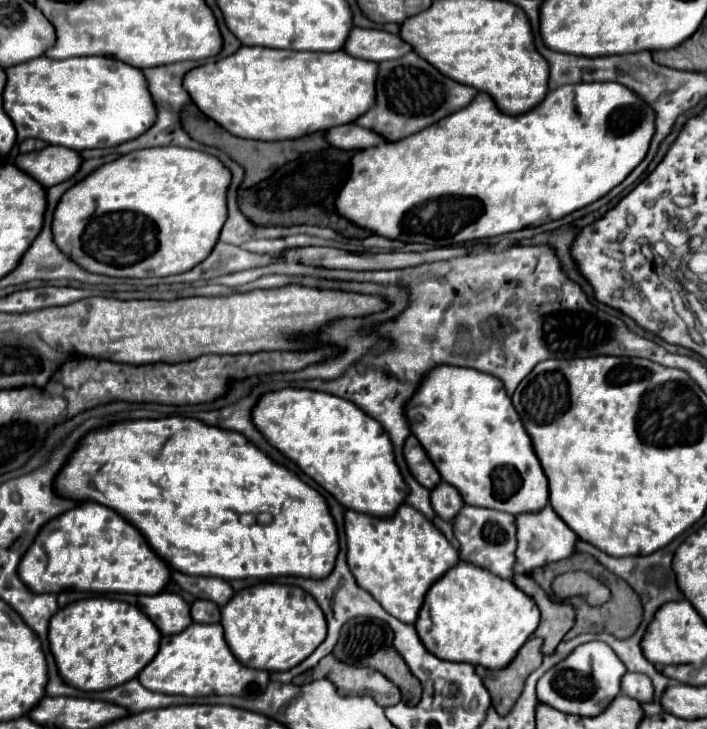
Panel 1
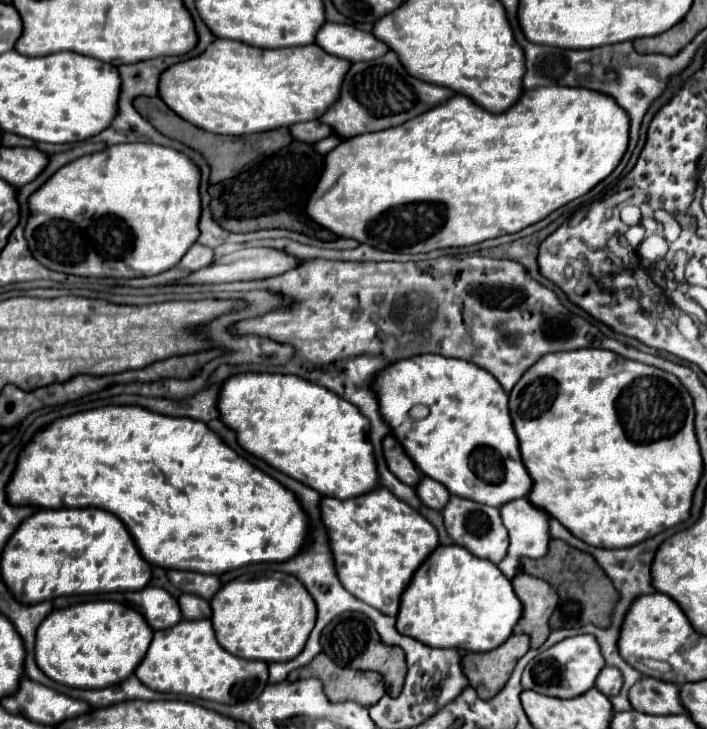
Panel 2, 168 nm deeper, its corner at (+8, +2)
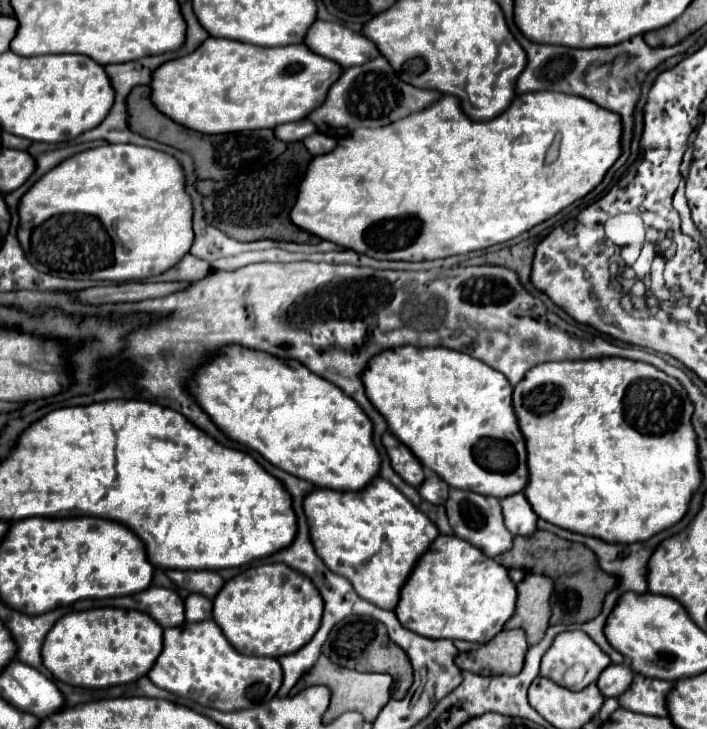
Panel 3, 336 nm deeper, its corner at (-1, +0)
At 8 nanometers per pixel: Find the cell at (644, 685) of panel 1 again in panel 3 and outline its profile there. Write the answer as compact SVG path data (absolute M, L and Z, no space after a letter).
M609 664L597 678L597 688L605 698L617 698L633 680L633 670L625 664Z

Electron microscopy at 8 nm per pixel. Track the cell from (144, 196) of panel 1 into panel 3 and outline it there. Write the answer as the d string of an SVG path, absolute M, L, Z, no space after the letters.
M105 144L63 160L23 194L17 238L25 258L39 272L73 280L129 282L163 274L177 264L193 242L191 220L193 206L185 192L183 170L171 154L133 144Z

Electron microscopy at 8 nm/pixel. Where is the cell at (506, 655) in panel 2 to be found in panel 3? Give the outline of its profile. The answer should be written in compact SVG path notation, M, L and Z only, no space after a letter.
M521 628L501 630L493 640L471 652L459 652L455 664L461 670L475 674L517 674L523 668L523 658L529 644Z

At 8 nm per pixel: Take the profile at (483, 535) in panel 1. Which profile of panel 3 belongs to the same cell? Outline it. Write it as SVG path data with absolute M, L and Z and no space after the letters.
M449 488L445 510L447 510L447 518L449 518L449 524L455 532L455 536L471 542L481 552L485 552L485 556L493 558L501 552L507 552L513 546L513 536L503 524L503 514L501 514L501 506L499 506L497 498L481 496L477 492L469 492L469 490Z

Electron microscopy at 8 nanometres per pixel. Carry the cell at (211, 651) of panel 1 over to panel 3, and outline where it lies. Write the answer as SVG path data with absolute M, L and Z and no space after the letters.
M203 620L197 624L167 628L163 636L163 652L147 676L155 686L167 692L221 712L233 712L267 704L281 686L283 670L275 658L245 656L237 652L215 620Z

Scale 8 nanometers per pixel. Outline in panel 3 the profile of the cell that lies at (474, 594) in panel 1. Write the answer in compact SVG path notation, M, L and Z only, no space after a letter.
M439 534L419 556L413 572L405 580L395 614L405 628L425 638L485 644L485 640L491 640L503 630L505 620L513 614L513 596L517 596L515 584L501 564L455 534Z

